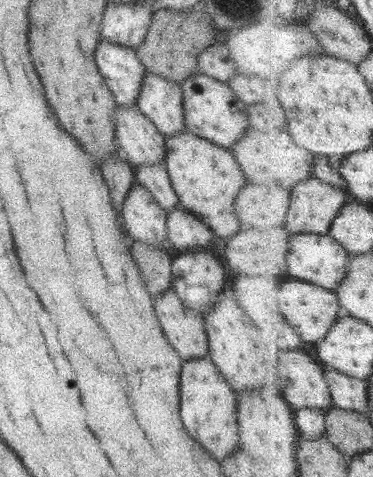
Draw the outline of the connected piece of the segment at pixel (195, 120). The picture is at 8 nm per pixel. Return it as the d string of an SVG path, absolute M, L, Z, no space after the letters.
M198 71L188 75L179 86L186 132L229 149L244 135L244 131L247 131L249 123L246 117L246 104L242 103L225 83L218 83L216 79Z

